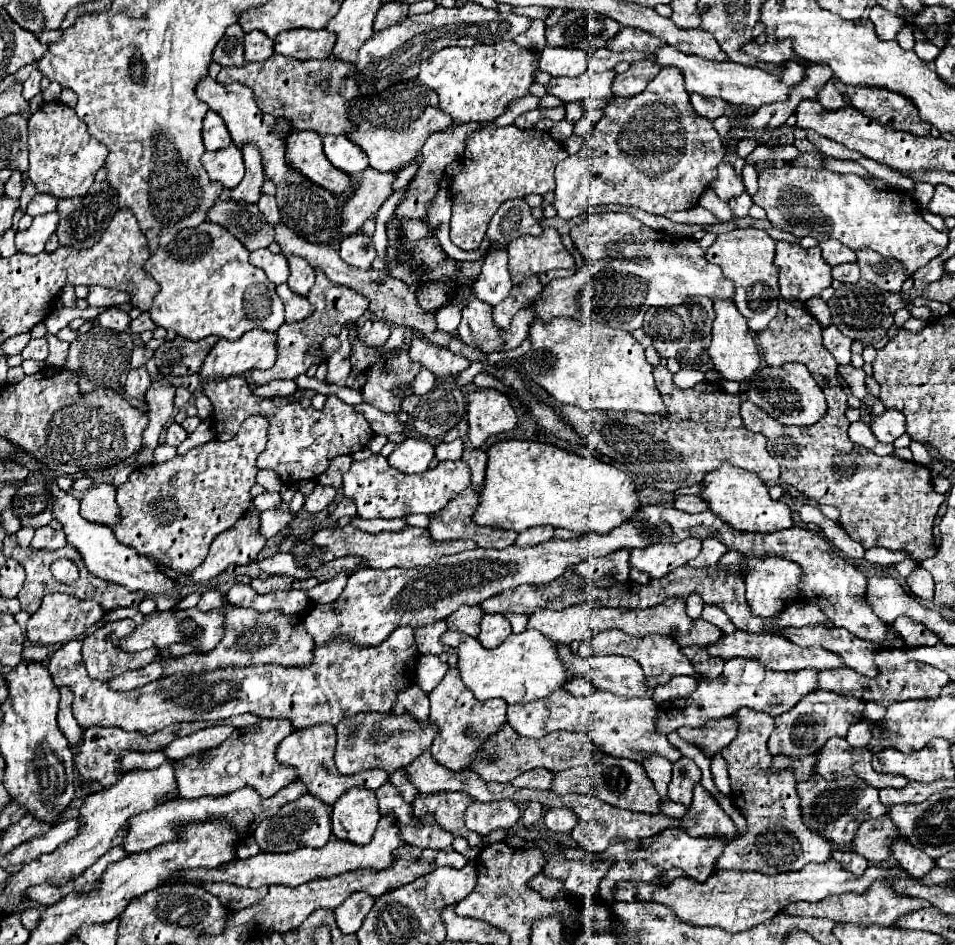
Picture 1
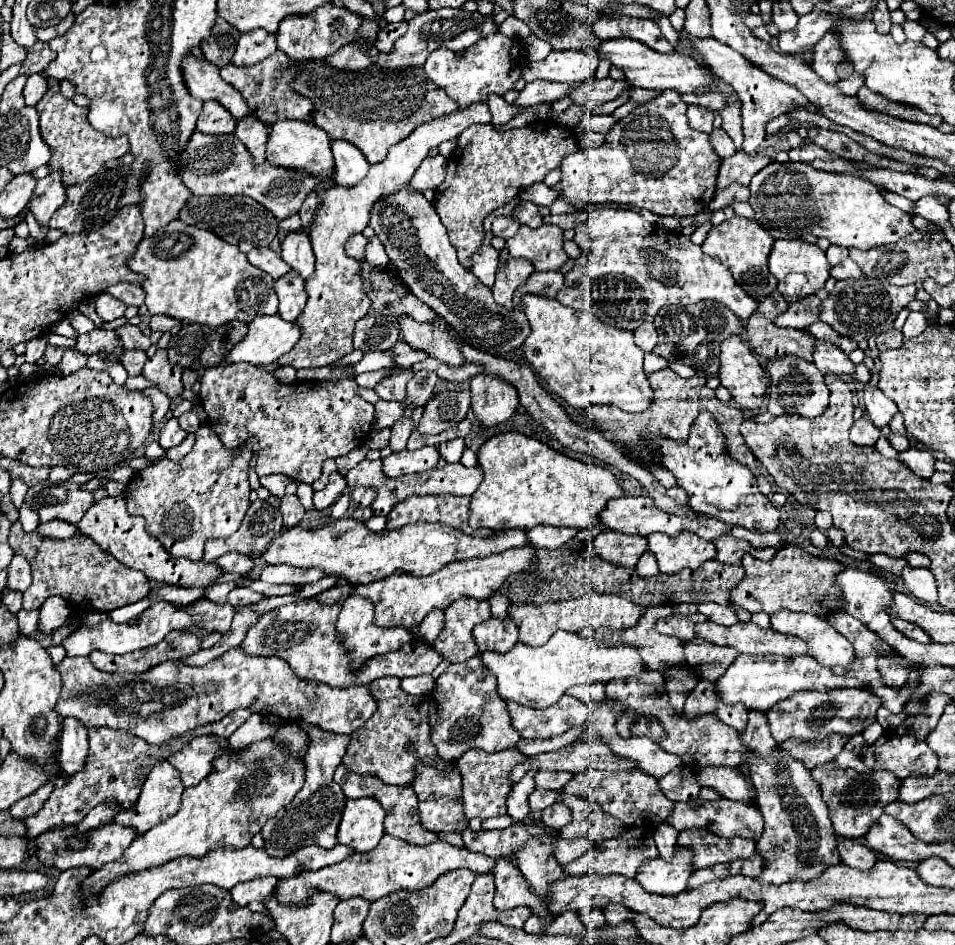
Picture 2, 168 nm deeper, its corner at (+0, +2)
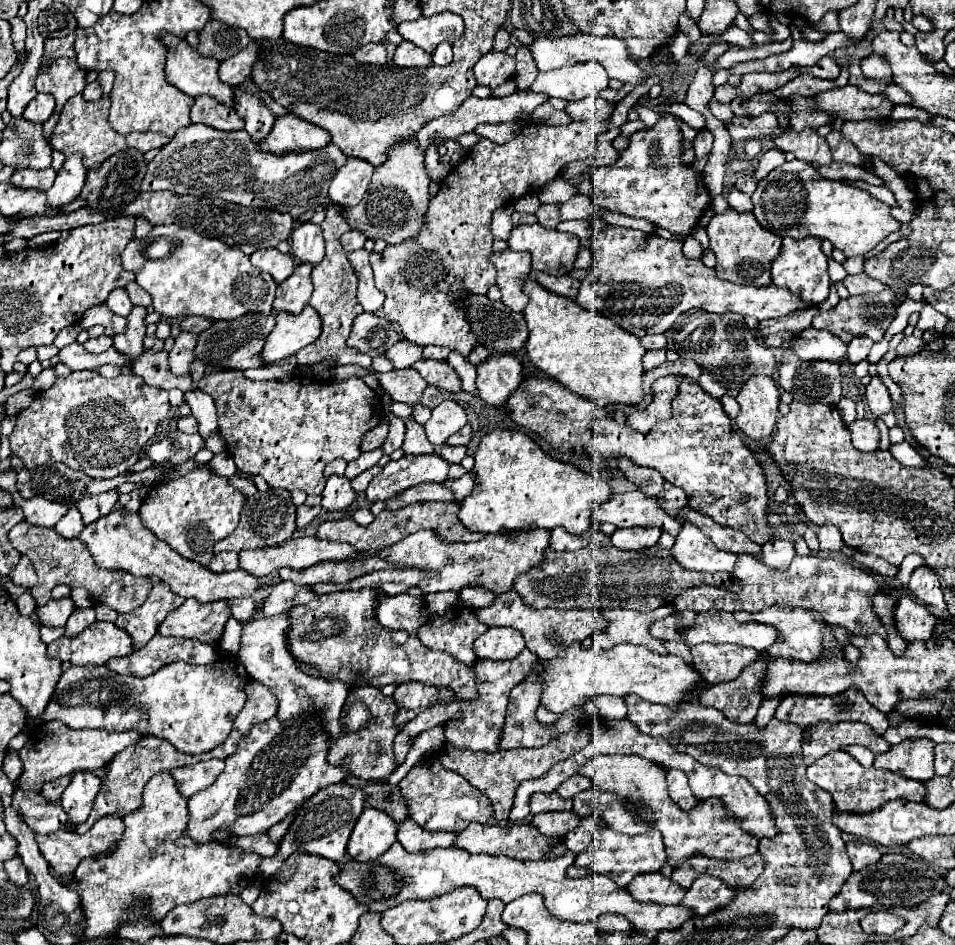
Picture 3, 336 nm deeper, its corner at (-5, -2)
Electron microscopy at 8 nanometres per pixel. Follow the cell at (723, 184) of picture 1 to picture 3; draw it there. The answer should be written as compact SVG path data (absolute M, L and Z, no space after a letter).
M771 149L771 151L767 151L767 153L761 155L759 165L757 165L757 169L753 171L753 177L755 177L757 181L761 181L761 179L767 177L775 167L781 167L783 163L785 163L785 153L779 151L779 149Z

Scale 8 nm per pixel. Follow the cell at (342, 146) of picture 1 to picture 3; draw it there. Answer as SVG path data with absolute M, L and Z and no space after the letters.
M349 157L331 181L329 199L343 207L357 205L363 199L363 193L367 191L373 173L375 167L371 163L357 157Z

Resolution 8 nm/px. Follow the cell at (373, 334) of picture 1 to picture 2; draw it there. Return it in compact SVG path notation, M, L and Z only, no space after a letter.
M366 315L354 327L354 349L362 353L392 349L398 341L398 329L382 315Z

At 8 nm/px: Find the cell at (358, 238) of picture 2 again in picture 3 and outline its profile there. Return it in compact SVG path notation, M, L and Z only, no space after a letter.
M351 229L351 231L347 231L347 233L341 235L341 245L343 245L343 249L349 253L349 251L363 249L365 239L367 239L367 237L365 237L363 233L359 233L357 229Z

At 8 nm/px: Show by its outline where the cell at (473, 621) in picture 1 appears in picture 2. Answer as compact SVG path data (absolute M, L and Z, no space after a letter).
M458 599L458 603L446 607L444 613L446 613L444 629L440 631L432 647L446 661L464 663L466 659L478 653L478 647L472 637L472 629L478 623L484 623L486 619L492 617L490 603L480 599Z

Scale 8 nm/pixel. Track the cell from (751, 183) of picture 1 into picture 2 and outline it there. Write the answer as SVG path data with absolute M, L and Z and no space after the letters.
M686 29L680 31L680 37L682 37L682 41L686 45L690 45L696 53L700 53L706 59L706 63L714 71L714 75L718 75L720 79L724 79L738 93L738 97L742 101L742 117L744 117L744 145L742 145L742 149L748 151L750 155L758 155L756 149L758 149L758 145L766 137L766 125L768 125L768 121L776 119L778 115L792 113L792 111L798 111L798 109L820 113L816 107L812 107L808 103L808 99L796 87L790 87L788 83L782 83L782 81L770 77L760 67L756 67L748 59L744 59L738 51L734 51L728 45L716 41L714 37L698 39L698 37L692 37Z

